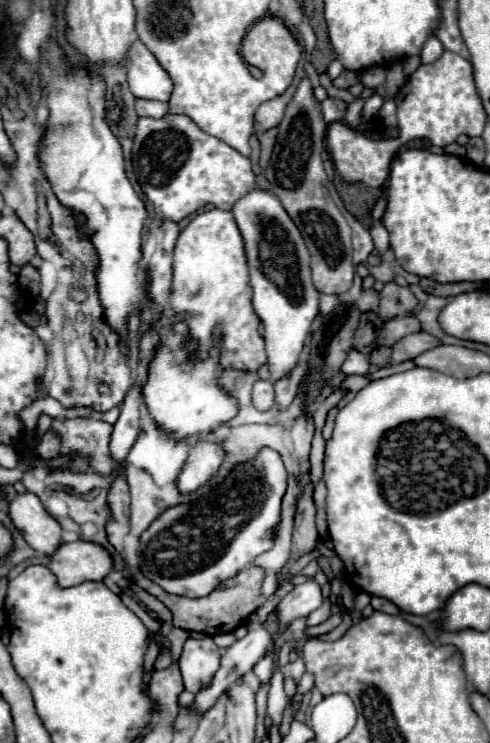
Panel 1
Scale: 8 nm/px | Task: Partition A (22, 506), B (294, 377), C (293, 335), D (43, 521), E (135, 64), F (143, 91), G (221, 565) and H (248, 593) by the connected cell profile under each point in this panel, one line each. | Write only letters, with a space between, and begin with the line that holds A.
A D
B
C
E F
G
H

